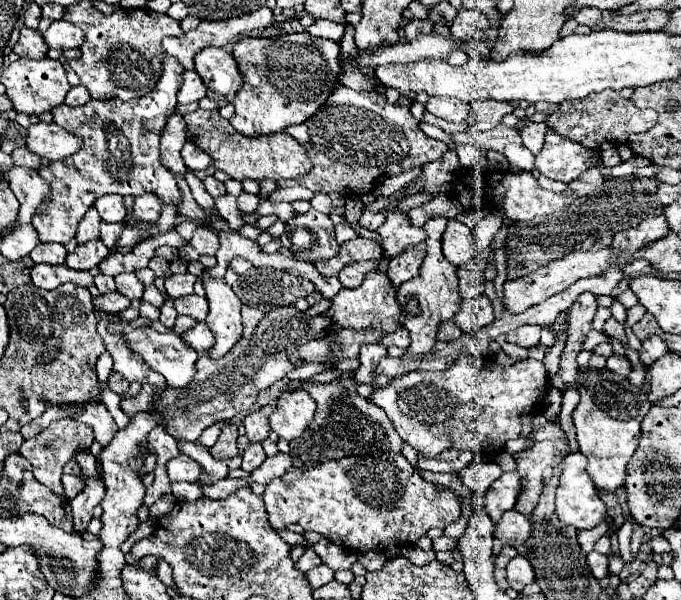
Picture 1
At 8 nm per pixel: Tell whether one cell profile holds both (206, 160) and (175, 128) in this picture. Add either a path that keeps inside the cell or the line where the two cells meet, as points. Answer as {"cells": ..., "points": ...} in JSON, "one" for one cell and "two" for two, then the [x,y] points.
{"cells":"two","points":[[188,141],[185,142],[185,145],[181,150],[183,162],[185,163],[185,166],[188,169]]}

